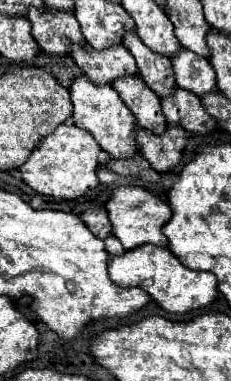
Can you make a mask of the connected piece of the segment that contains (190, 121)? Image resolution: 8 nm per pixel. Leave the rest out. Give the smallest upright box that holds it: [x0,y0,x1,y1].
[161,87,215,133]

